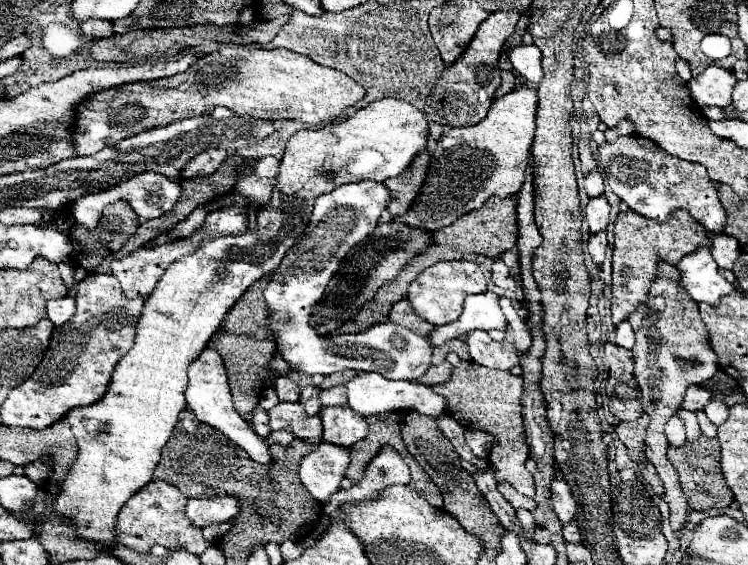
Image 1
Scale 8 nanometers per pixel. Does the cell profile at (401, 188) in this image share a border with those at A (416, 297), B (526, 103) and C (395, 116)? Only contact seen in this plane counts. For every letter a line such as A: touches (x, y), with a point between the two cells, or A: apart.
A: apart
B: touches (419, 189)
C: touches (407, 169)

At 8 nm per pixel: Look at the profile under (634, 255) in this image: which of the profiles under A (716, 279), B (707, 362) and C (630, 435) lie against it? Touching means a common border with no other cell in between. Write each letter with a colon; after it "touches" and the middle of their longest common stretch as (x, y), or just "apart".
A: touches (692, 252)
B: touches (651, 281)
C: apart

